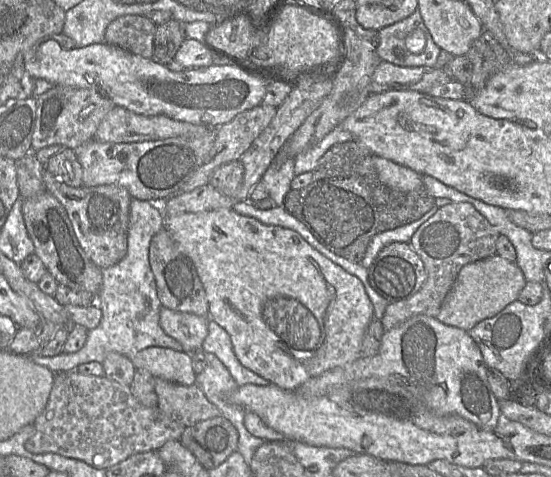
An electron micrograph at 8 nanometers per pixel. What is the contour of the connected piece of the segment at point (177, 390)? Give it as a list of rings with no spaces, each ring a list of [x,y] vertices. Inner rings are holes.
[[[155,378],[155,392],[157,407],[186,427],[222,415],[196,383],[181,385]]]

